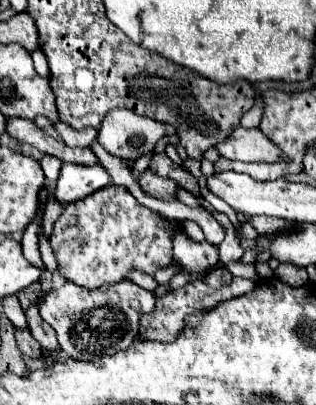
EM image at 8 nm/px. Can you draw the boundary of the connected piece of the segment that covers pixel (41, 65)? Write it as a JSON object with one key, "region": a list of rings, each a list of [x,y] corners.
{"region":[[[36,49],[36,51],[32,53],[32,59],[34,59],[34,67],[36,67],[36,73],[38,73],[38,75],[42,75],[42,77],[48,77],[48,75],[50,75],[50,69],[48,69],[48,61],[46,61],[46,55],[44,55],[40,49]]]}

